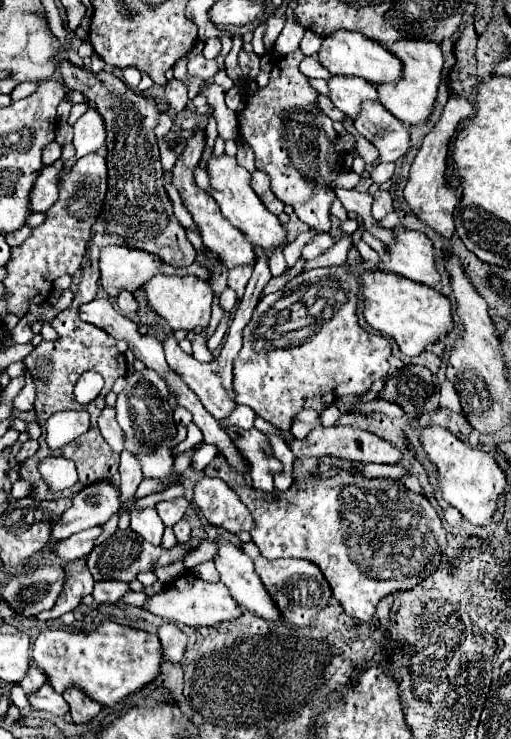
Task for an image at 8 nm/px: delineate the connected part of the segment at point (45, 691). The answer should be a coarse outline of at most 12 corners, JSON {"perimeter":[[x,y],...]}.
{"perimeter":[[44,684],[30,706],[60,718],[70,712],[64,696],[50,684]]}

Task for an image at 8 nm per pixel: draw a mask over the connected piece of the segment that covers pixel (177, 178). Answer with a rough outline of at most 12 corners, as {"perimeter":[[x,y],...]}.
{"perimeter":[[204,132],[188,138],[174,186],[226,268],[254,266],[254,246],[196,186]]}

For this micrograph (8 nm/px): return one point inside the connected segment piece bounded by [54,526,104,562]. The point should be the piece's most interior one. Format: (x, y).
(77, 546)

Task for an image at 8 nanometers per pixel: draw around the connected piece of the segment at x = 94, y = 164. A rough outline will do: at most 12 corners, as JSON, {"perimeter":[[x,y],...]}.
{"perimeter":[[98,154],[60,176],[46,222],[12,248],[8,312],[46,302],[86,260],[108,190]]}

